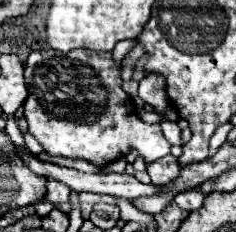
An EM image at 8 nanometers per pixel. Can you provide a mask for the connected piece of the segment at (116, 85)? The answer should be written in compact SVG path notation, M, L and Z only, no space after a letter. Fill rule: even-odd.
M52 48L34 50L24 66L24 78L28 88L28 98L24 100L24 118L28 122L30 134L42 144L42 148L50 156L64 158L82 158L86 162L94 162L94 166L104 166L120 156L126 156L128 150L152 150L152 160L158 160L170 152L170 144L164 138L158 124L146 124L138 118L136 110L128 112L128 104L132 104L130 96L122 90L120 68L116 66L112 52L90 52L90 50L74 50L74 52L54 52Z

